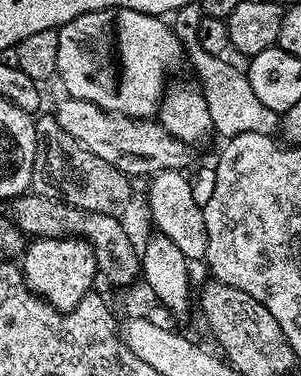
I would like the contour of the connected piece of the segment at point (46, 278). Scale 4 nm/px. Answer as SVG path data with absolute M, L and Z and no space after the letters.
M77 236L31 239L20 257L20 267L26 285L61 312L71 312L76 302L91 292L95 287L94 279L98 280L100 276L93 246Z

